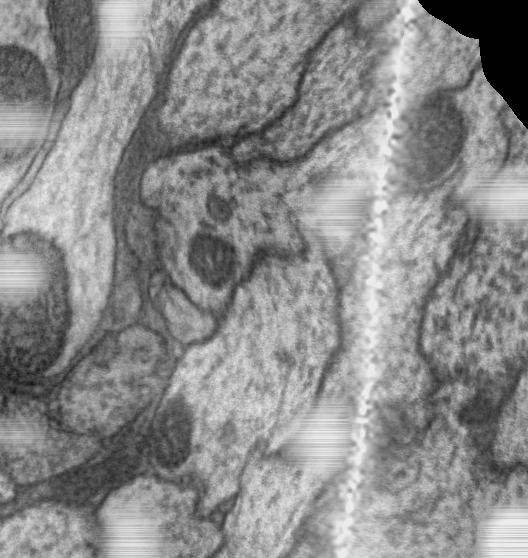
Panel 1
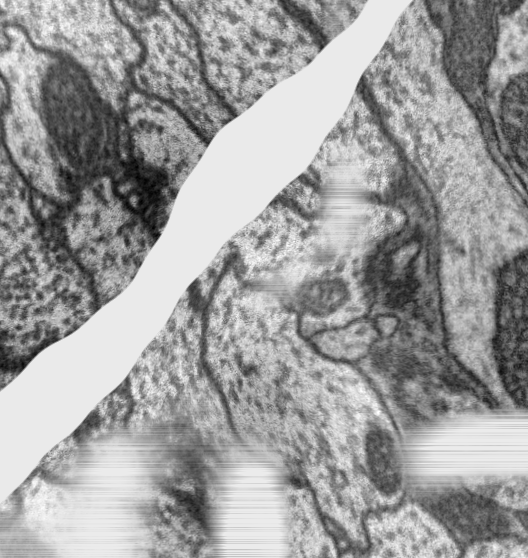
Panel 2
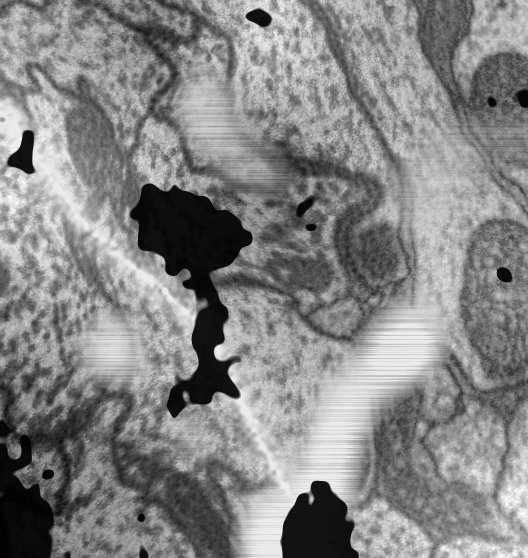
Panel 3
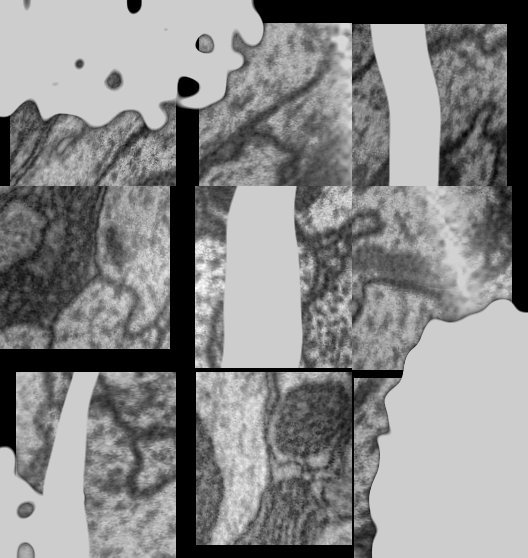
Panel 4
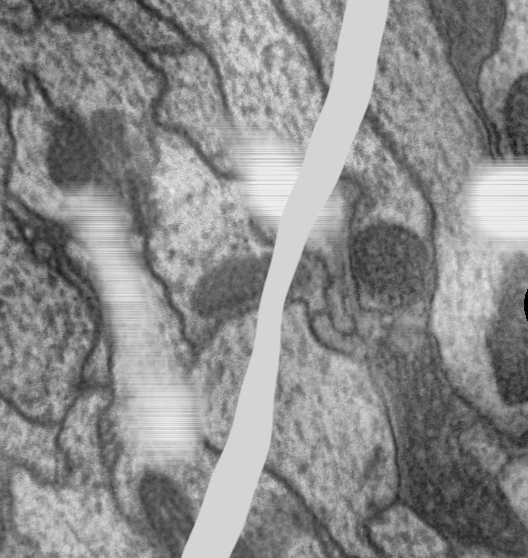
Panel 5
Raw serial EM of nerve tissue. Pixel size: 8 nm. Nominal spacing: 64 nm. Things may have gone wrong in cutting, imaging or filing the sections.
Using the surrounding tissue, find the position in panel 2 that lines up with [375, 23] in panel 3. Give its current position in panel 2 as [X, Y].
[400, 60]

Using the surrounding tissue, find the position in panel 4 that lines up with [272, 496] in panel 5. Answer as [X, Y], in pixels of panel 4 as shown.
[271, 133]

